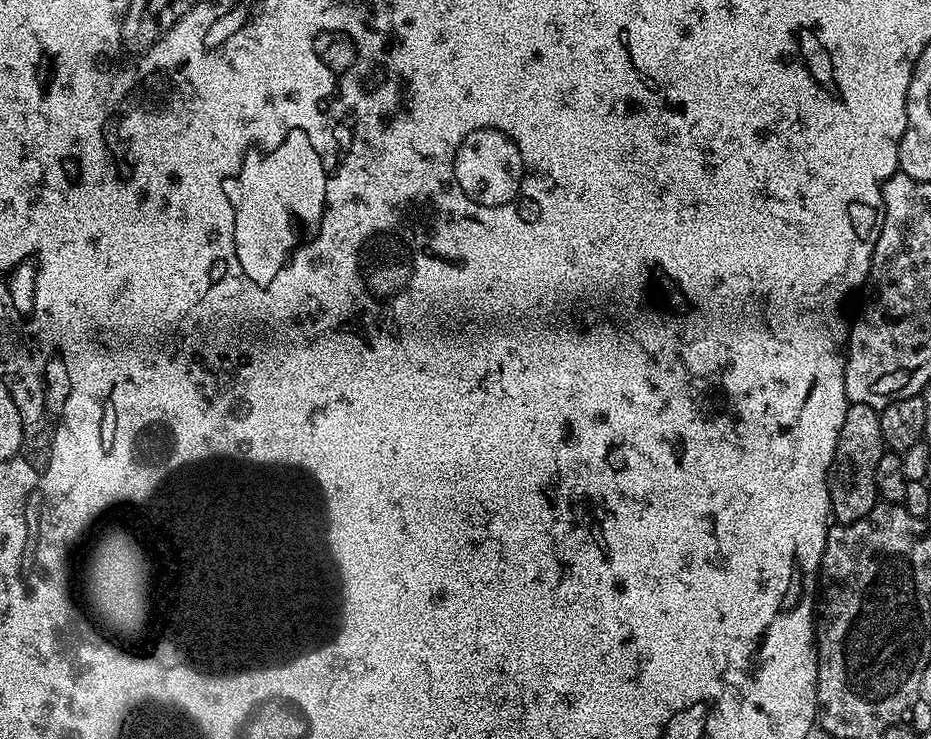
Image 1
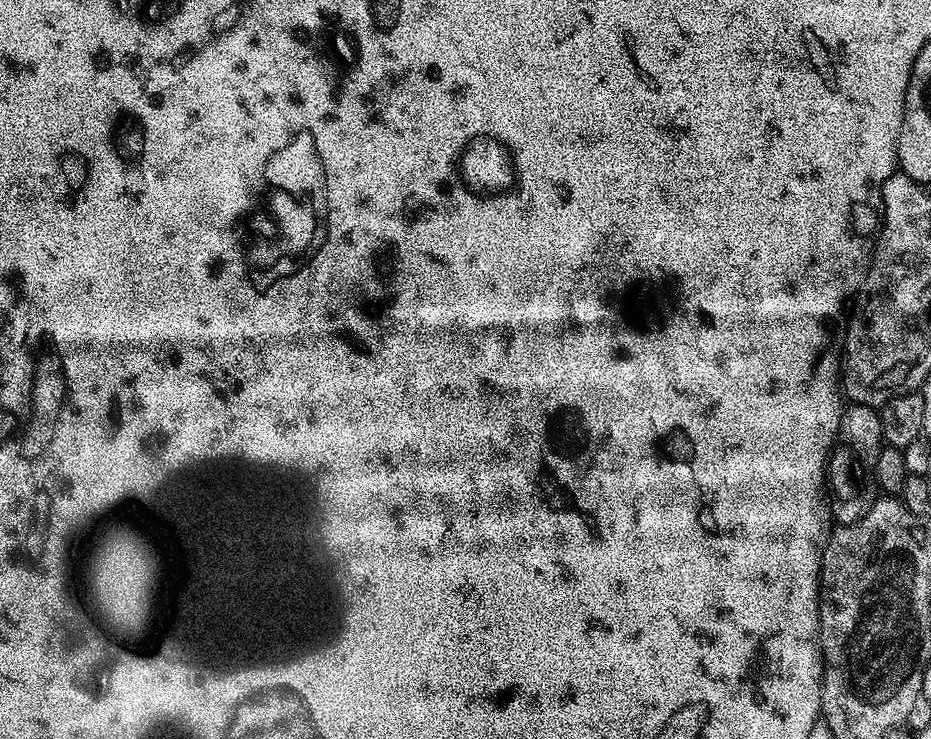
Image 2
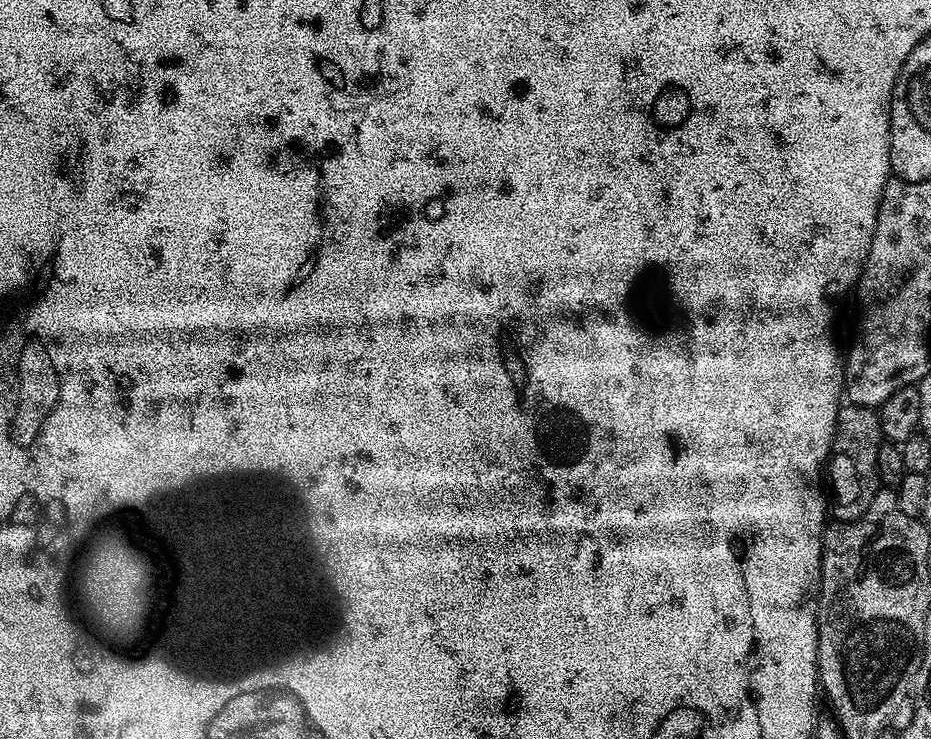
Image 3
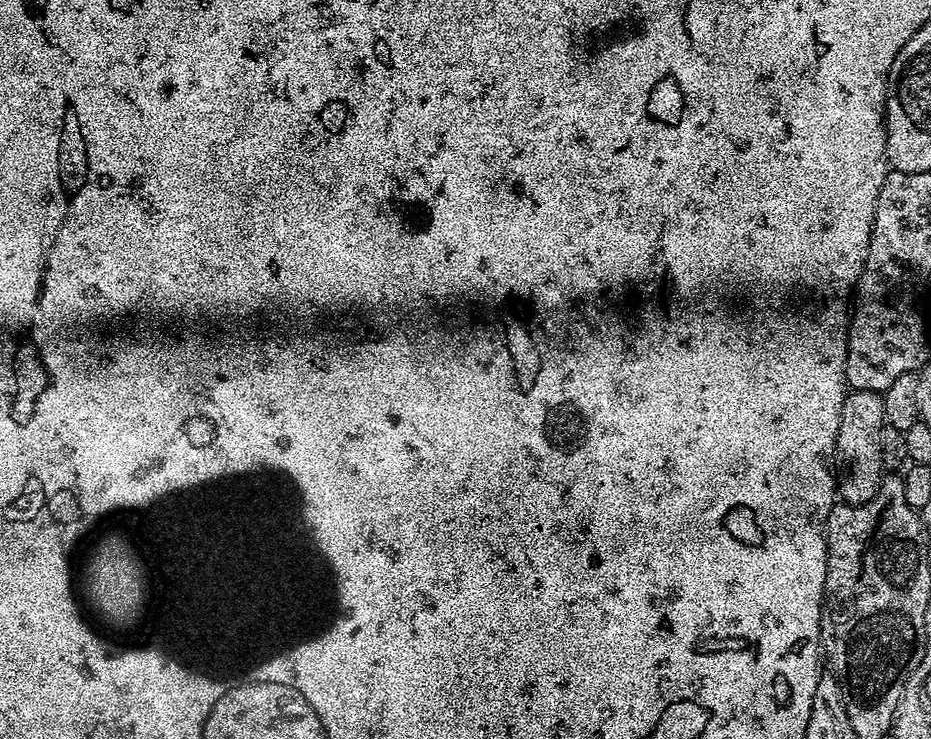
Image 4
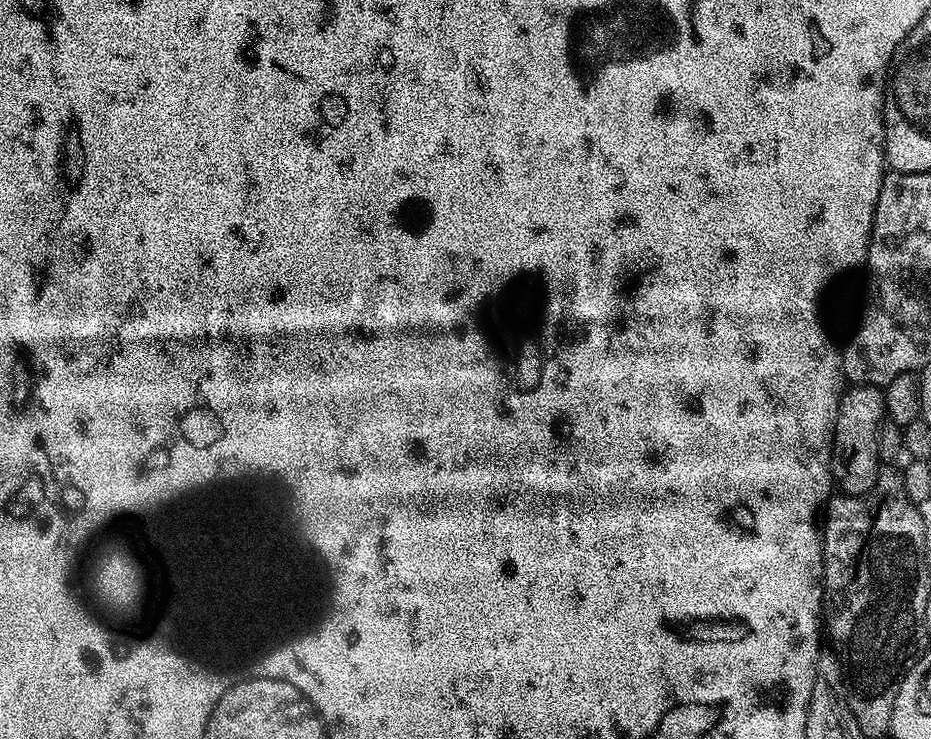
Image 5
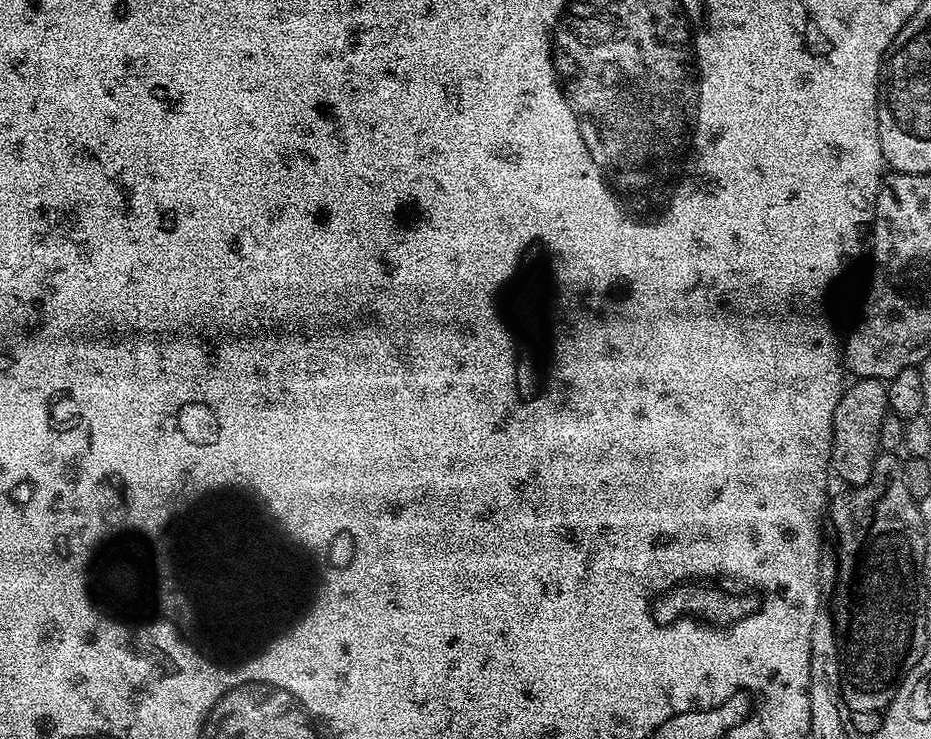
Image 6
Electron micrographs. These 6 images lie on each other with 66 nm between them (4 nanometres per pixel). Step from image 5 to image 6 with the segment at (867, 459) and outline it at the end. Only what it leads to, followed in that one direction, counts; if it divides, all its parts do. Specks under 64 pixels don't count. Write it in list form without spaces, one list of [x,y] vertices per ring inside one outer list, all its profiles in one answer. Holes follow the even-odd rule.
[[[856,378],[845,387],[840,395],[838,410],[834,410],[830,468],[835,475],[837,472],[848,483],[848,486],[865,484],[870,478],[876,457],[882,451],[880,447],[882,418],[886,418],[889,414],[888,389],[885,381]]]

